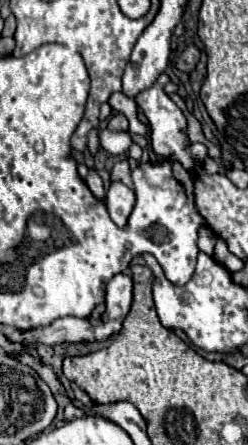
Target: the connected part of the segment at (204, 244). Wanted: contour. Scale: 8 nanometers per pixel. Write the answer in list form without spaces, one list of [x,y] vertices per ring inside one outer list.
[[[201,229],[201,241],[199,241],[199,249],[203,253],[207,253],[209,257],[213,255],[213,247],[215,247],[215,241],[217,241],[217,235],[209,229]]]

